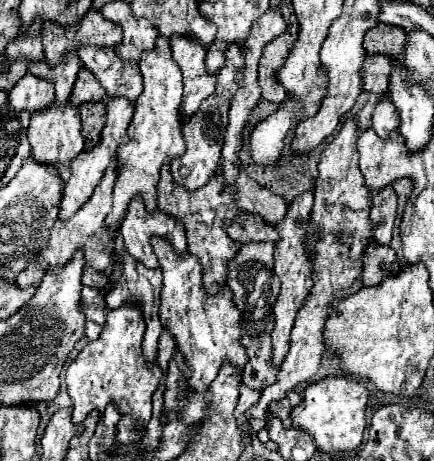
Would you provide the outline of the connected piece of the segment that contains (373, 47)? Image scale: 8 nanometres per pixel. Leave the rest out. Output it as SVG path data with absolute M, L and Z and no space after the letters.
M380 23L364 37L364 49L368 55L390 55L390 57L402 57L406 49L406 33L404 29L396 25Z

